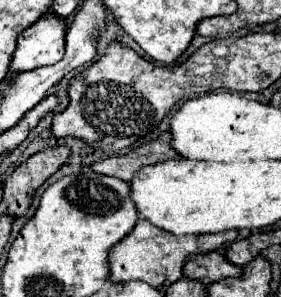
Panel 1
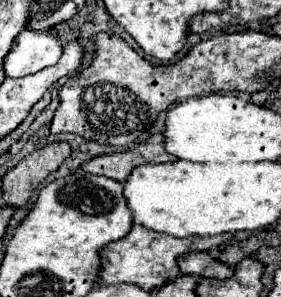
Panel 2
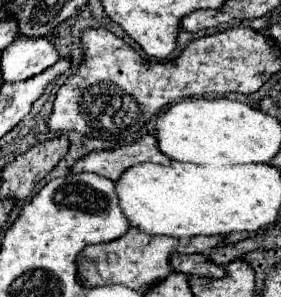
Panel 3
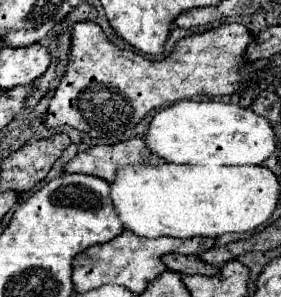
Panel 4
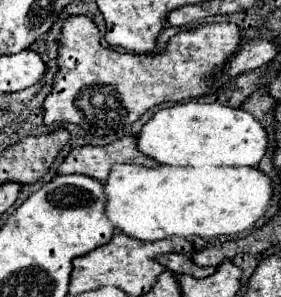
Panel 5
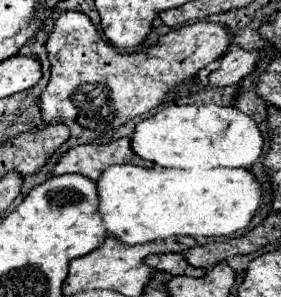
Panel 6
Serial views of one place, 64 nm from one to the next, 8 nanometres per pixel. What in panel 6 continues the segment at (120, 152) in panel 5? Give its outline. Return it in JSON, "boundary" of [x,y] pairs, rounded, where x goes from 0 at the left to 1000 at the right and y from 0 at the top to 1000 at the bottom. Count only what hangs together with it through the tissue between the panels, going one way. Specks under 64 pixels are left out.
{"boundary":[[[427,465],[384,485],[313,485],[313,492],[270,492],[242,505],[192,559],[185,586],[292,586],[320,606],[349,606],[356,586],[399,559],[399,552],[477,552],[477,559],[520,559],[541,552],[491,532],[463,498],[463,465]]]}

